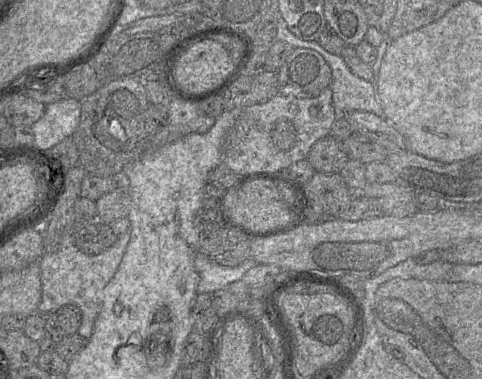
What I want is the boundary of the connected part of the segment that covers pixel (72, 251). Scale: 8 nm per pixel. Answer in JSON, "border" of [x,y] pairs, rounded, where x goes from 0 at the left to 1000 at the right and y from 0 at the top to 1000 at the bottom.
{"border":[[[270,586],[266,604],[243,623],[228,652],[197,673],[180,673],[151,639],[147,607],[133,609],[124,639],[110,660],[95,660],[79,686],[87,755],[87,781],[81,823],[114,828],[135,805],[154,805],[168,821],[168,855],[160,879],[185,897],[195,873],[195,858],[210,823],[218,755],[241,720],[272,623]]]}

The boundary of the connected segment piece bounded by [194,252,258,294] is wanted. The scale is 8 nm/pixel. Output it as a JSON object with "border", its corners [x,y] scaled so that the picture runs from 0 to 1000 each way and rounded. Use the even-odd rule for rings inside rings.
{"border":[[[411,665],[402,686],[405,710],[413,723],[409,776],[442,776],[454,763],[471,760],[481,744],[500,739],[508,720],[533,697],[525,681],[515,681],[496,702],[471,704]]]}

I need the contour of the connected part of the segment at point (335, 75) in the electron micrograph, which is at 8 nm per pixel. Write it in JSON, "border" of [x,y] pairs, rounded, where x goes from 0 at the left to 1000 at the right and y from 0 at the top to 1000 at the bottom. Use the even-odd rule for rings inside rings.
{"border":[[[575,29],[573,106],[589,108],[606,124],[643,127],[660,137],[683,169],[689,187],[689,214],[685,222],[689,237],[689,272],[699,306],[718,306],[730,293],[759,293],[776,298],[790,311],[801,311],[799,298],[784,266],[784,248],[778,243],[776,224],[761,211],[745,206],[730,193],[707,145],[695,145],[676,135],[658,108],[631,108],[614,98],[600,82],[593,58]]]}

